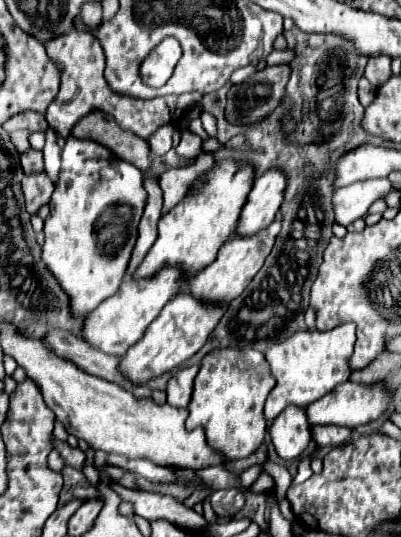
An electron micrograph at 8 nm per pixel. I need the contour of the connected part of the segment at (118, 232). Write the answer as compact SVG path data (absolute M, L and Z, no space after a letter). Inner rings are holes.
M70 136L62 150L62 170L58 186L50 198L50 216L44 224L46 242L42 246L42 260L50 272L58 278L60 286L70 294L70 304L74 314L88 314L100 302L110 298L124 280L126 262L130 260L130 250L134 248L138 236L138 222L146 206L144 174L132 164L110 162L106 146L90 140L80 140Z

